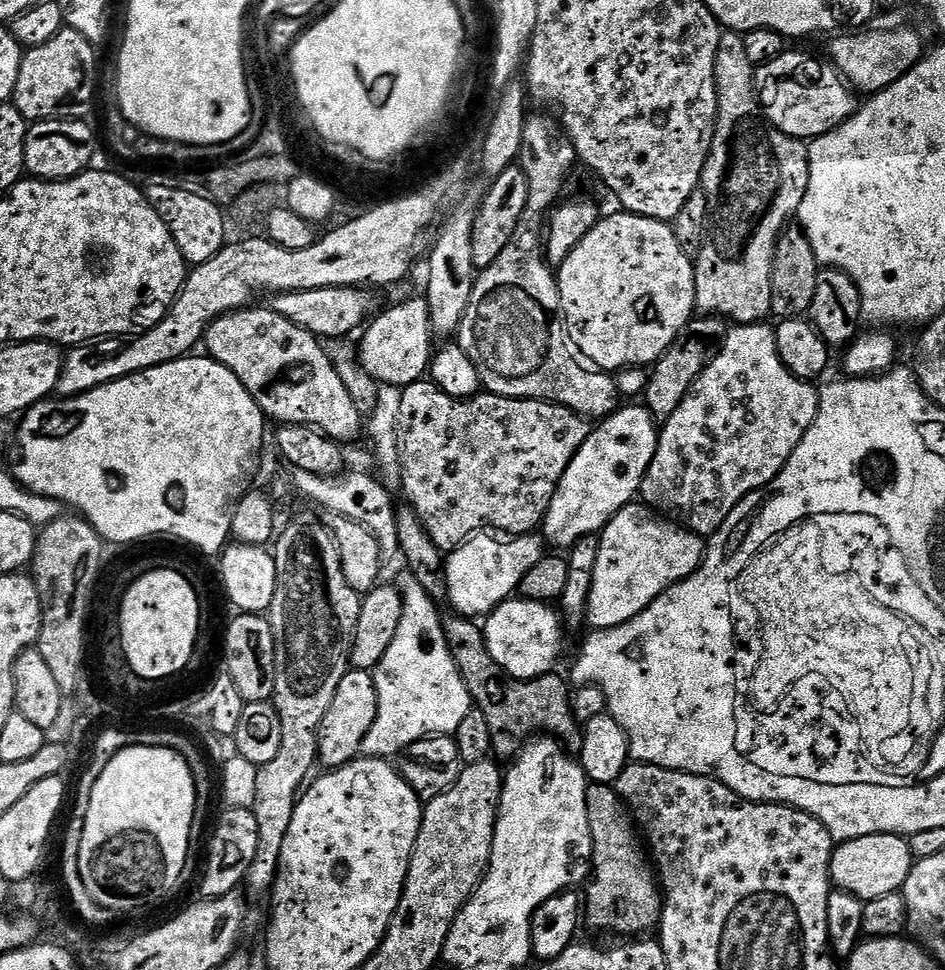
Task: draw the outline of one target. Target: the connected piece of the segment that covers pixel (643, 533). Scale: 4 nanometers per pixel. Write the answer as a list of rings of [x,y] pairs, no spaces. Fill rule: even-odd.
[[[643,502],[627,504],[619,514],[605,526],[599,533],[600,545],[598,546],[598,562],[594,562],[594,578],[592,589],[588,595],[587,623],[596,630],[622,626],[630,622],[654,598],[664,595],[664,591],[686,577],[693,576],[698,566],[704,561],[706,544],[701,537],[687,528],[657,514]]]

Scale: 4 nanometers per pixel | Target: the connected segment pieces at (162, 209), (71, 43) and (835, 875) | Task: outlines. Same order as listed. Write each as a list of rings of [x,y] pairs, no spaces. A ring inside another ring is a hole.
[[[152,184],[146,188],[146,195],[158,218],[166,222],[174,242],[178,242],[178,250],[182,250],[185,264],[195,266],[202,262],[210,262],[214,254],[225,248],[226,212],[221,205],[214,203],[210,198],[202,198],[200,192],[194,192],[188,186],[175,188],[172,184]]]
[[[67,26],[61,28],[50,42],[27,49],[22,58],[22,70],[18,70],[18,86],[14,86],[11,103],[23,114],[25,120],[84,120],[92,112],[91,100],[96,96],[96,52],[97,45],[91,44],[78,30]]]
[[[875,832],[835,845],[832,854],[832,883],[839,891],[854,894],[865,902],[886,898],[886,894],[903,889],[906,878],[912,873],[913,863],[912,851],[905,837]]]

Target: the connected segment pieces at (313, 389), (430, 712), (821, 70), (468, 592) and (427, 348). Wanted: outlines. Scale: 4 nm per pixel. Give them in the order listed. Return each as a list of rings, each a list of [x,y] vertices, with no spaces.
[[[256,307],[219,316],[204,333],[203,343],[208,344],[207,355],[226,366],[239,378],[269,421],[277,420],[275,423],[280,426],[304,424],[307,428],[323,432],[325,436],[344,446],[362,436],[362,414],[358,406],[354,406],[342,378],[338,378],[338,370],[330,362],[324,344],[312,332],[282,318],[277,312],[273,312],[271,307]]]
[[[407,570],[401,571],[400,581],[398,587],[400,589],[400,597],[404,605],[402,606],[402,622],[398,622],[398,630],[394,633],[394,642],[390,642],[390,650],[386,650],[386,654],[382,654],[382,662],[378,662],[378,666],[372,672],[372,677],[376,683],[378,690],[378,714],[374,726],[370,726],[370,734],[366,734],[366,738],[362,742],[362,750],[360,756],[364,758],[371,758],[373,760],[382,760],[385,758],[399,757],[400,753],[408,748],[414,742],[424,740],[428,736],[452,736],[458,730],[458,726],[462,726],[462,718],[466,718],[468,712],[473,711],[474,705],[472,703],[472,695],[468,693],[466,682],[462,678],[462,674],[458,670],[458,666],[454,662],[454,658],[450,654],[450,646],[446,646],[446,634],[444,633],[444,620],[438,609],[437,601],[432,599],[432,595],[421,586],[418,578],[413,572]]]
[[[786,50],[774,58],[774,62],[766,62],[756,68],[756,94],[764,117],[772,127],[795,140],[817,140],[856,113],[858,100],[851,96],[849,85],[835,64],[824,60],[807,56],[804,52]]]
[[[477,534],[461,548],[447,553],[444,562],[444,591],[447,603],[452,603],[451,611],[465,618],[487,617],[503,600],[513,599],[522,578],[526,578],[526,574],[530,574],[530,570],[534,570],[534,566],[545,559],[544,548],[545,541],[536,534],[508,539],[497,538],[492,534]]]
[[[427,299],[404,300],[388,309],[384,316],[378,316],[363,329],[361,340],[358,340],[358,359],[366,374],[373,376],[381,386],[401,390],[425,379],[434,355],[434,333]]]

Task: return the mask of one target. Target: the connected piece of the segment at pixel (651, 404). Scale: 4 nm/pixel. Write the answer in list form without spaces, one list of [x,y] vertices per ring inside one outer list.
[[[693,318],[684,327],[679,338],[668,347],[668,351],[656,361],[651,369],[642,400],[657,421],[668,420],[670,414],[674,414],[674,410],[682,406],[686,394],[690,394],[696,379],[704,372],[704,367],[722,350],[729,331],[729,325],[723,319]]]

